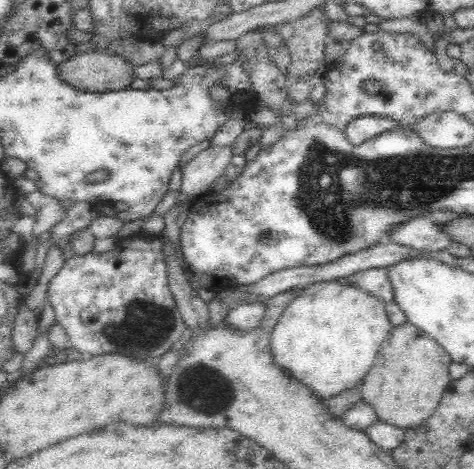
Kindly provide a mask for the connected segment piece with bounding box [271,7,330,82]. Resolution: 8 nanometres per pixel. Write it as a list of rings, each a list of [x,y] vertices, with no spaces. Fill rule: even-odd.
[[[314,7],[310,12],[307,12],[303,17],[298,17],[289,23],[280,23],[271,26],[283,38],[283,42],[291,55],[291,62],[287,66],[288,77],[290,82],[307,80],[312,77],[314,72],[322,65],[325,65],[324,46],[328,39],[328,22],[329,18],[324,15],[324,11],[320,7]]]

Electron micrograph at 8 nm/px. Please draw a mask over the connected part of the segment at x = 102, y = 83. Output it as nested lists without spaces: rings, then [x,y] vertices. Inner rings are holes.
[[[108,51],[72,55],[58,63],[61,80],[83,92],[112,92],[131,87],[135,79],[132,61]]]

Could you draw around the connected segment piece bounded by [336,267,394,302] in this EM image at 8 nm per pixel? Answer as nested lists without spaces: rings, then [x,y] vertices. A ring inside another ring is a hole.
[[[388,267],[361,270],[360,272],[355,272],[350,276],[346,276],[346,278],[338,278],[336,281],[352,283],[364,289],[364,291],[370,291],[372,295],[380,297],[384,302],[394,300],[392,283],[390,283],[390,277],[388,277]]]

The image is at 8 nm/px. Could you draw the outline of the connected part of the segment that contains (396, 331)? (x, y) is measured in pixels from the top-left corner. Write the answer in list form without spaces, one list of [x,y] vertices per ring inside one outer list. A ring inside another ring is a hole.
[[[406,321],[393,326],[381,344],[377,357],[360,382],[362,399],[376,409],[376,418],[407,428],[422,424],[436,410],[448,386],[450,355],[429,334]]]

